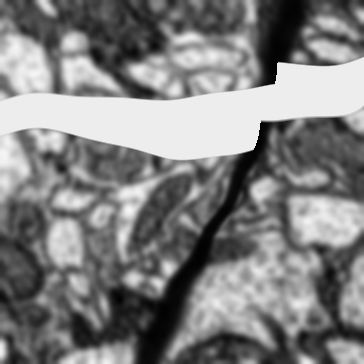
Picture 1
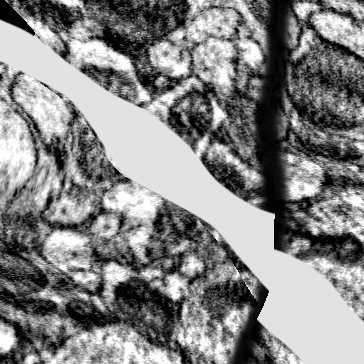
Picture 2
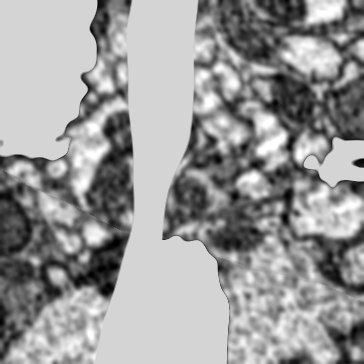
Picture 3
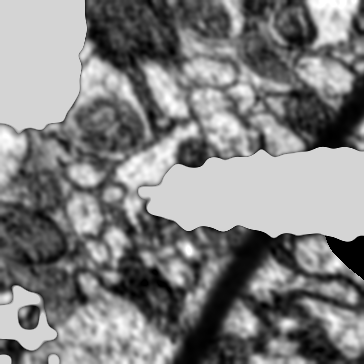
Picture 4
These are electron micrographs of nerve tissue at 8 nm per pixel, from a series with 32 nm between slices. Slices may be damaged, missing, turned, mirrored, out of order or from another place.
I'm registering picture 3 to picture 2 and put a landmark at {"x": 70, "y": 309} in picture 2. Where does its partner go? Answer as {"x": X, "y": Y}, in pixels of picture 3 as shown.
{"x": 46, "y": 275}

